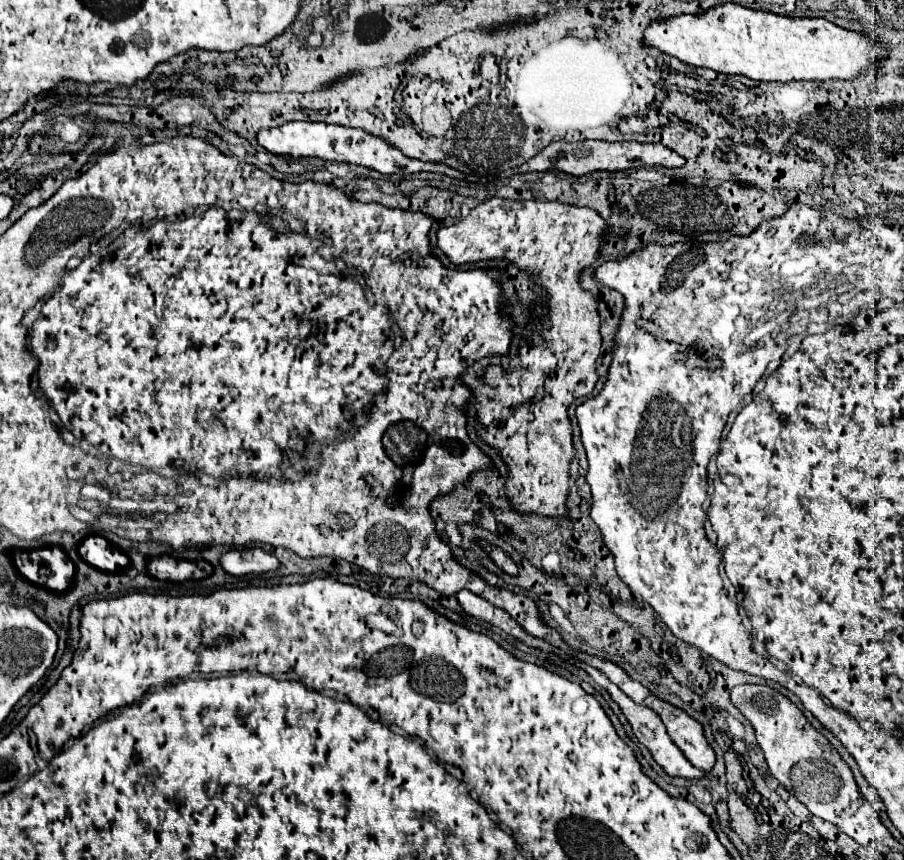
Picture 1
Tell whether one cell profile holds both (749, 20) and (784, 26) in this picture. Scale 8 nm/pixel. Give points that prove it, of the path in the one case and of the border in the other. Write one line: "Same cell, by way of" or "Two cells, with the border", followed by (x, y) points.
Same cell, by way of (766, 29)

